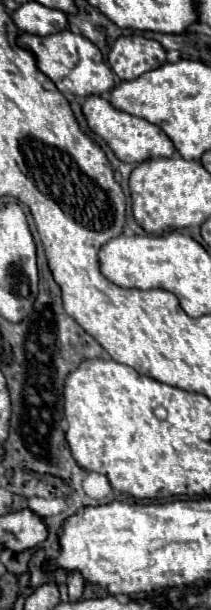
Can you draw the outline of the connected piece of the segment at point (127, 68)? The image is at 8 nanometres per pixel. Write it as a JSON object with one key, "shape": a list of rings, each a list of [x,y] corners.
{"shape":[[[140,34],[120,36],[108,52],[108,64],[120,80],[134,80],[140,74],[166,62],[166,50],[156,40]]]}

